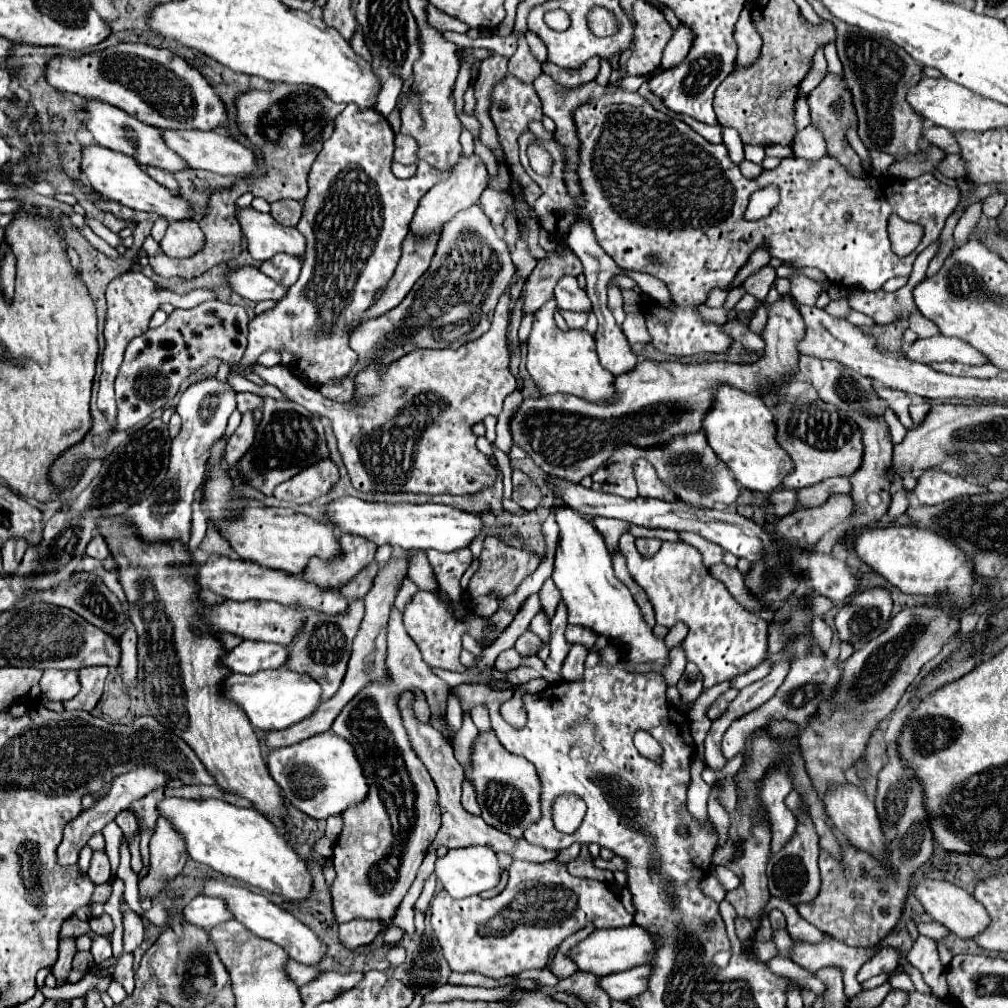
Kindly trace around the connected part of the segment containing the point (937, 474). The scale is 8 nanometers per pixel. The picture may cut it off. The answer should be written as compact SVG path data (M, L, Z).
M936 467L924 471L918 479L918 485L914 487L914 495L922 505L936 505L962 495L980 495L986 491L988 487L968 483L966 479L956 479L950 473Z

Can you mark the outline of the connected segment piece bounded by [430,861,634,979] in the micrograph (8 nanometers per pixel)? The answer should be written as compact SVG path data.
M514 861L510 865L510 879L506 889L492 899L482 899L480 895L452 899L444 889L438 891L432 899L430 923L452 971L460 971L460 973L480 971L486 977L500 979L500 977L518 975L524 969L546 967L550 953L558 949L558 945L566 937L584 929L586 923L592 923L596 929L626 927L634 923L634 917L626 913L620 897L604 881L574 877L568 873L566 865L554 861L538 863L538 865L526 861Z

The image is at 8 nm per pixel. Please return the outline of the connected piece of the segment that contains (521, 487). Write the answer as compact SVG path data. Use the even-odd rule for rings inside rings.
M512 471L512 485L514 485L514 493L512 493L512 499L532 511L538 507L540 499L542 499L542 493L540 493L540 487L522 471Z

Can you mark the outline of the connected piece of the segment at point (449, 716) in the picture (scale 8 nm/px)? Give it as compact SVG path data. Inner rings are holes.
M448 689L448 711L446 711L446 723L456 733L462 727L462 711L460 703L456 703L456 697L452 695L452 689Z

